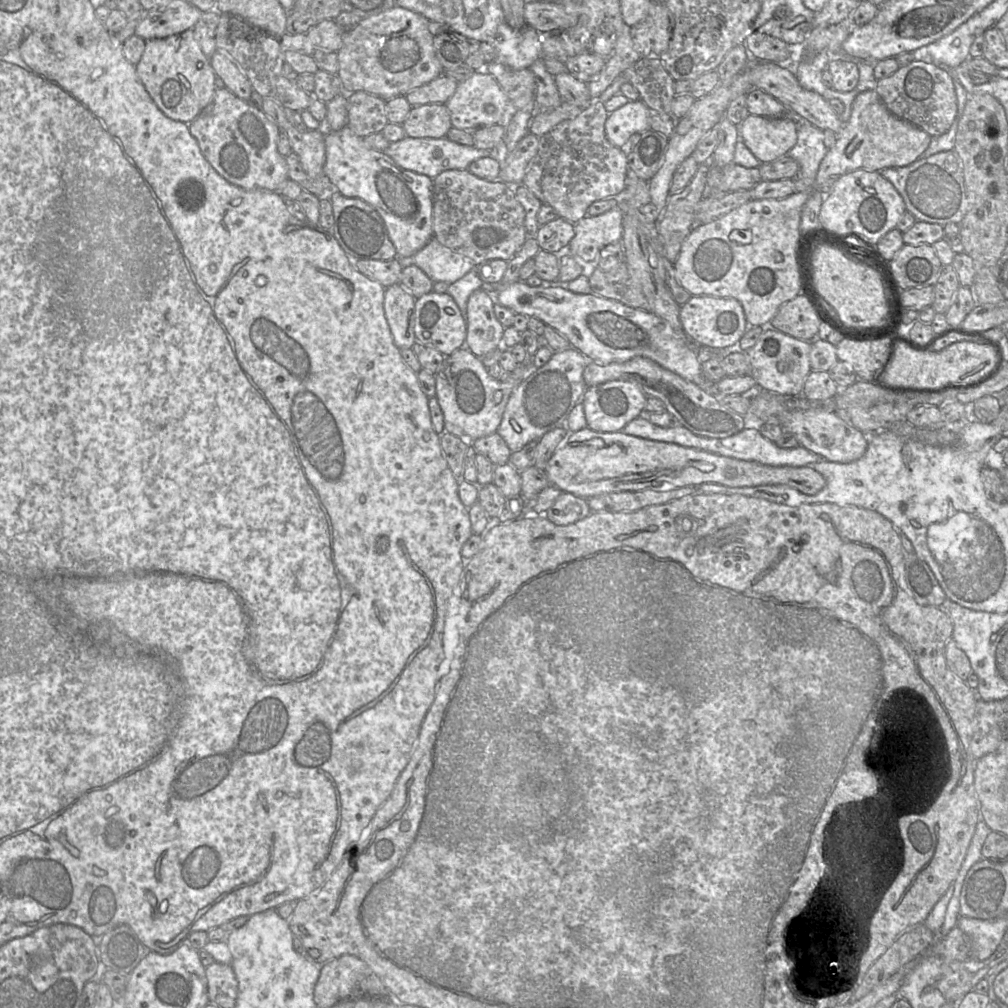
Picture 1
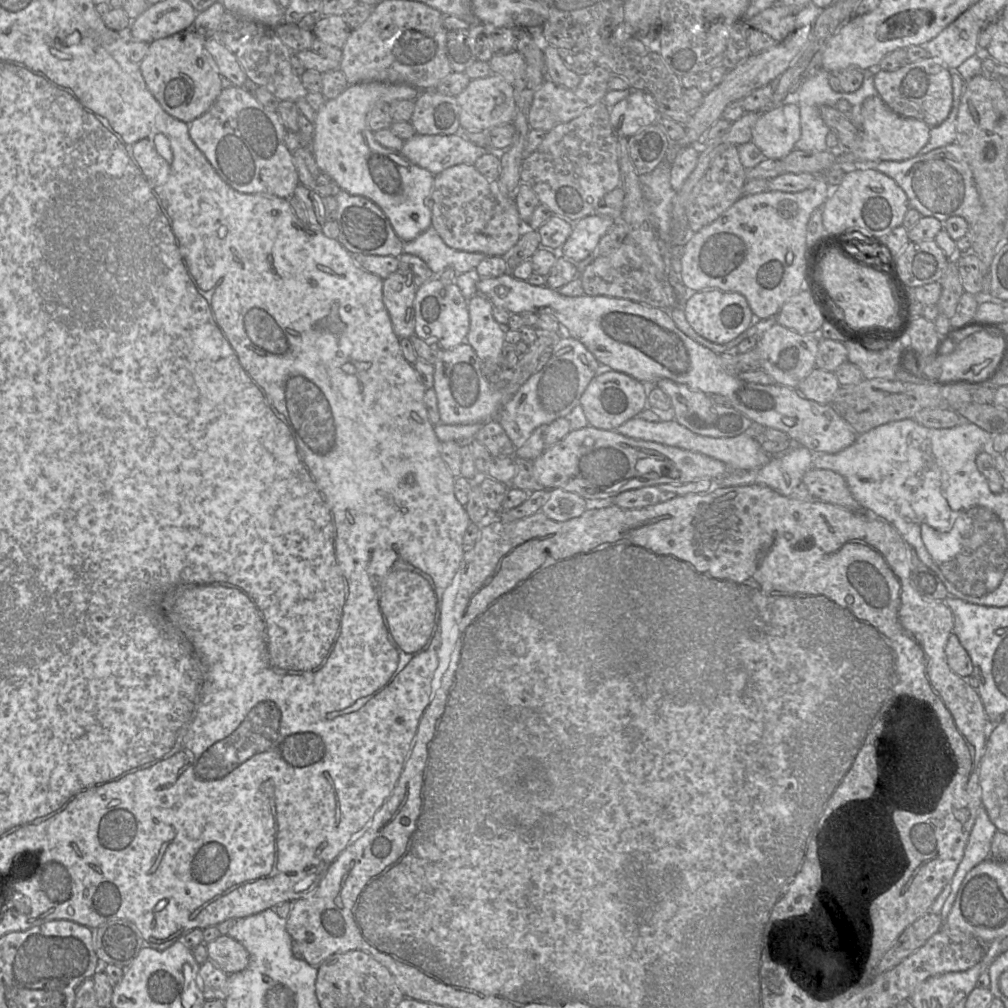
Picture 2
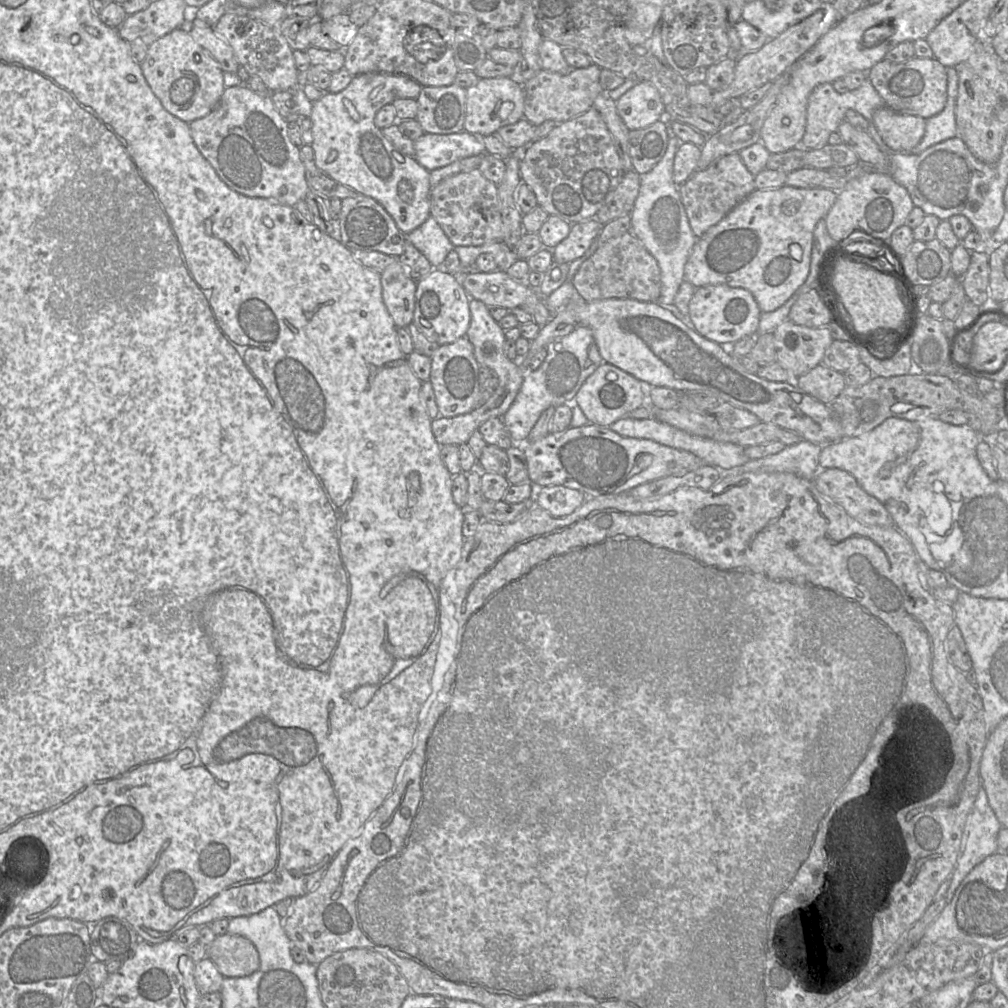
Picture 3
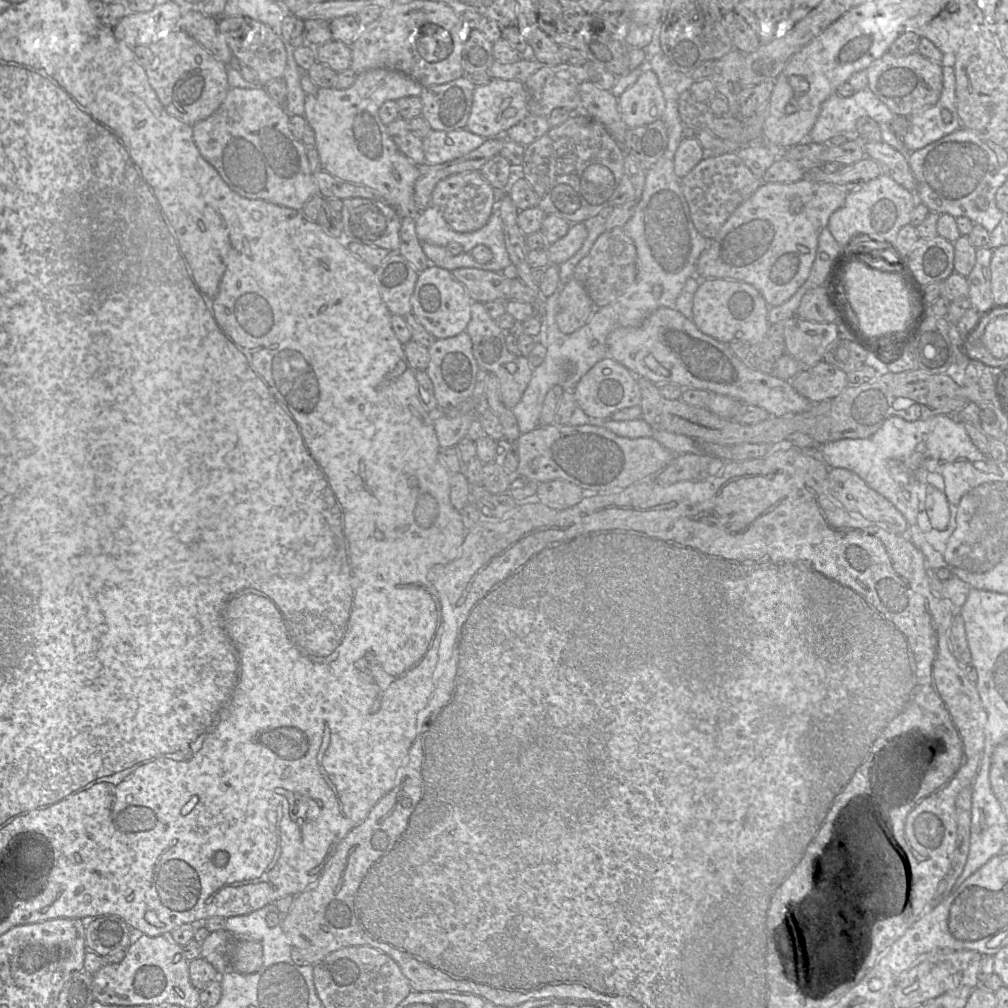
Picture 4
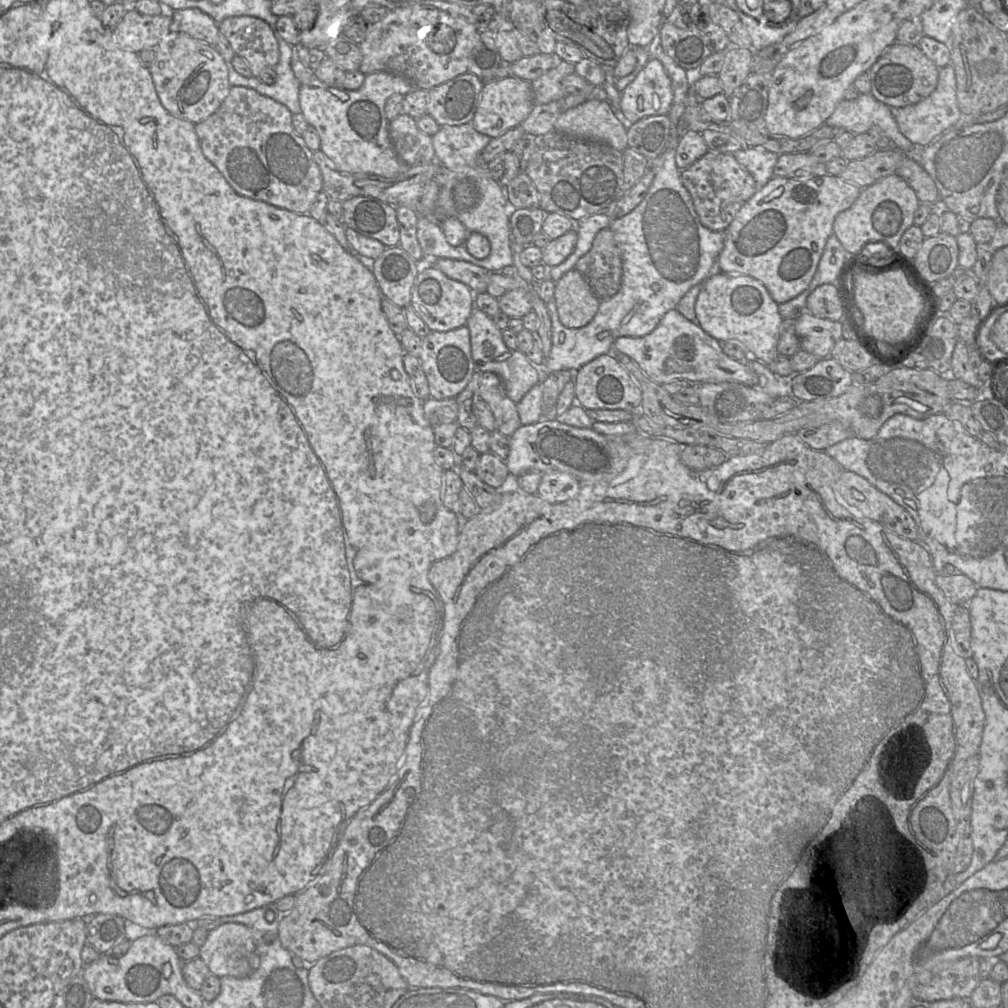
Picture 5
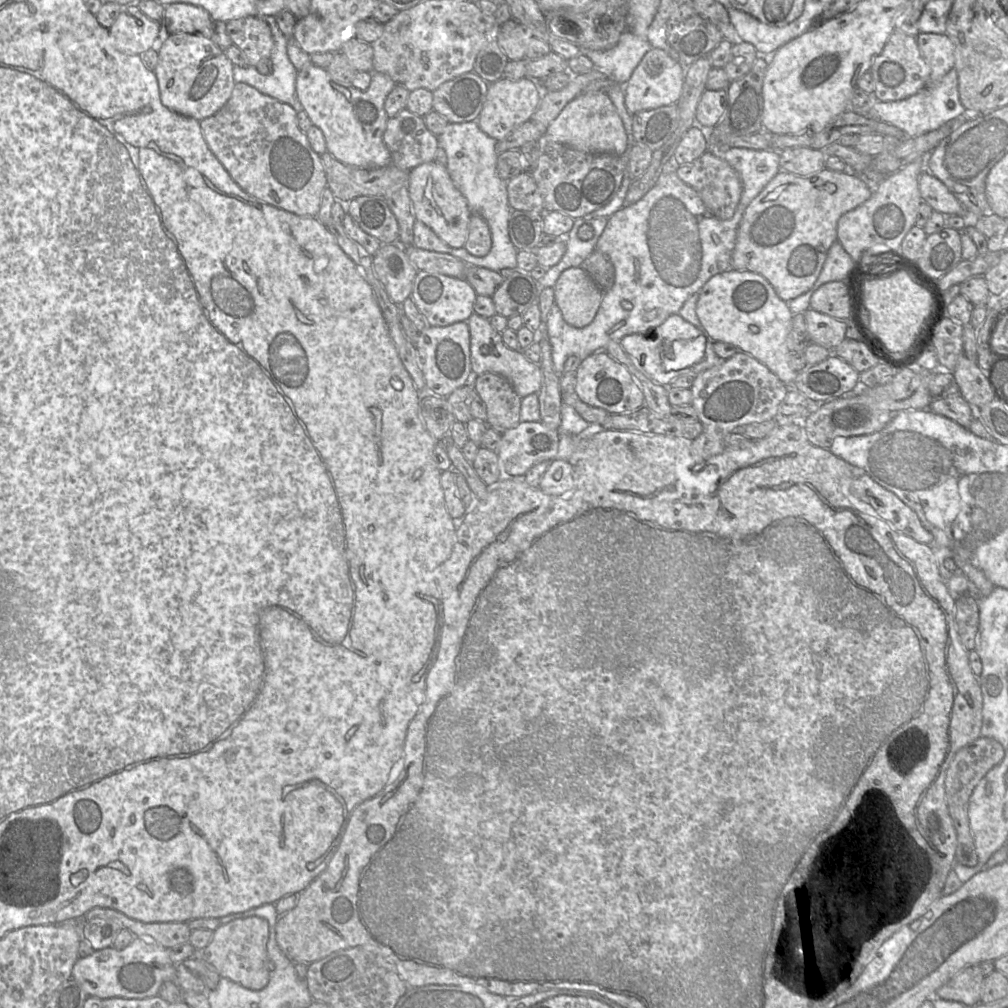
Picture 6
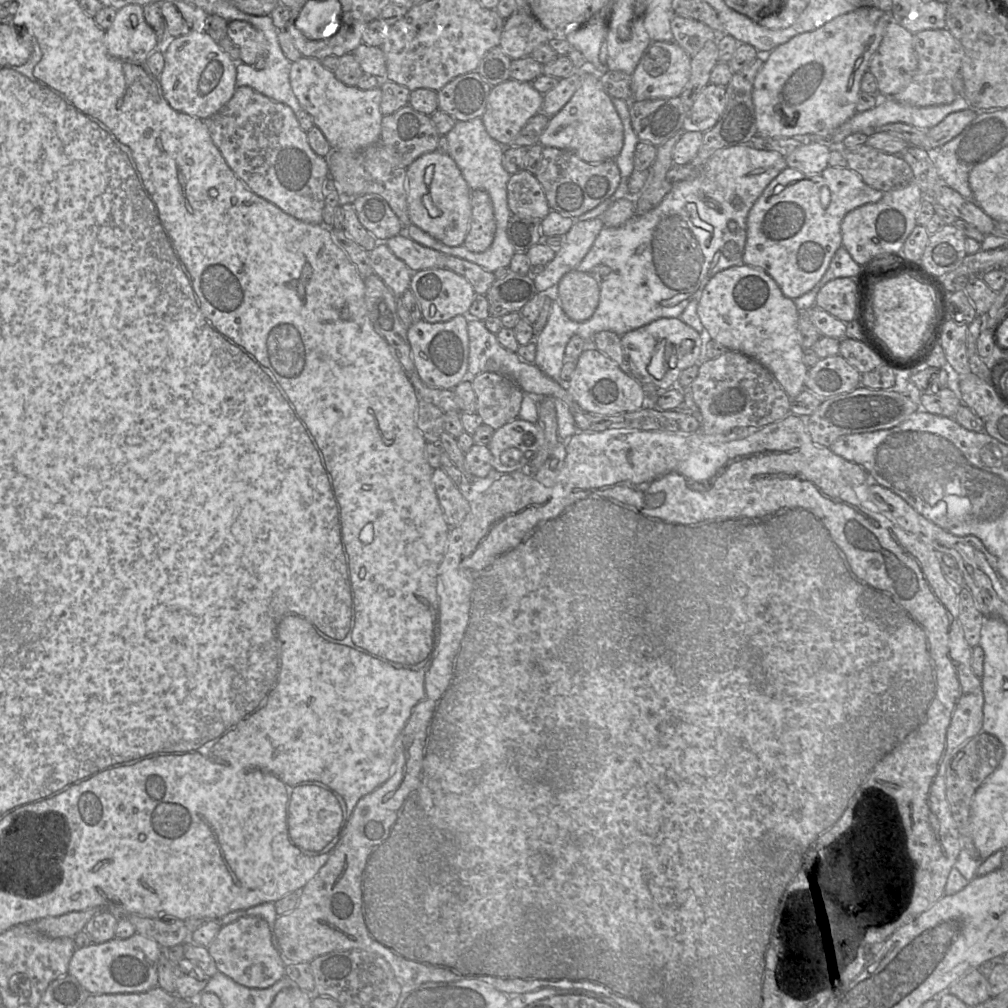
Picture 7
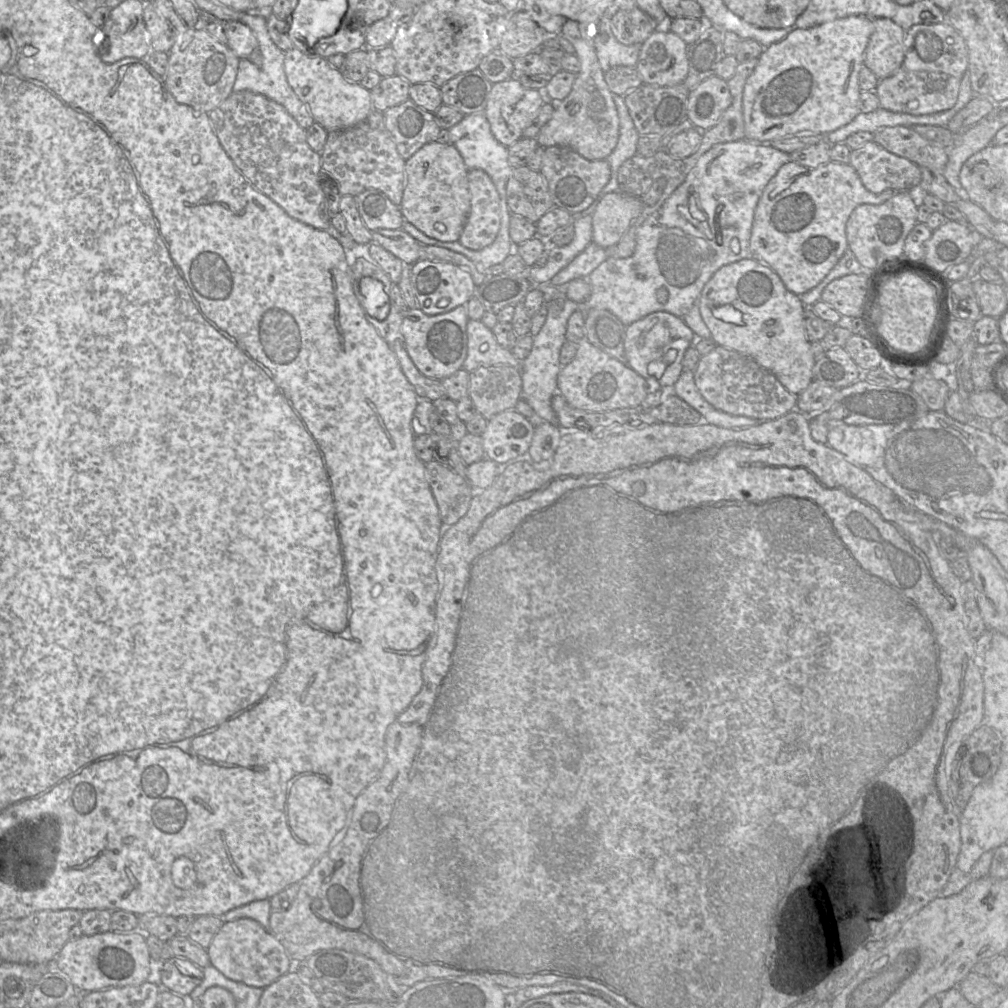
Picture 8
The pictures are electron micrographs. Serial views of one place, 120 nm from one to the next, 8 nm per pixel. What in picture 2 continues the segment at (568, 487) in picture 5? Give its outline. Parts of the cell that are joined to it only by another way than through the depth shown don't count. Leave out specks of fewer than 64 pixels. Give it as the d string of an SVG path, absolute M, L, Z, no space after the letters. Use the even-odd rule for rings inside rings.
M561 488L549 489L548 499L540 511L551 520L565 522L579 517L586 510L586 500Z

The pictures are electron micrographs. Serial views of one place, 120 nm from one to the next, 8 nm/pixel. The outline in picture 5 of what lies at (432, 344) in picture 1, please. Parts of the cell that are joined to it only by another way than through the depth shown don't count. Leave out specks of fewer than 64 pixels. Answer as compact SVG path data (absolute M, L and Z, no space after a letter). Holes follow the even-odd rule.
M425 263L415 279L411 305L431 331L447 332L466 325L474 307L473 291L464 283L450 279L430 263Z

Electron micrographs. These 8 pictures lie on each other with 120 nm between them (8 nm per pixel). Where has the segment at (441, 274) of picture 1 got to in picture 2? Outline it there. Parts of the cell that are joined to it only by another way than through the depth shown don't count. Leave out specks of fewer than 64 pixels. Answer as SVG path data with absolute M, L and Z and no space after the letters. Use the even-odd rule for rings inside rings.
M432 226L415 239L404 242L402 251L422 259L434 274L439 274L446 267L452 267L457 274L475 270L487 257L483 253L470 253L450 248Z

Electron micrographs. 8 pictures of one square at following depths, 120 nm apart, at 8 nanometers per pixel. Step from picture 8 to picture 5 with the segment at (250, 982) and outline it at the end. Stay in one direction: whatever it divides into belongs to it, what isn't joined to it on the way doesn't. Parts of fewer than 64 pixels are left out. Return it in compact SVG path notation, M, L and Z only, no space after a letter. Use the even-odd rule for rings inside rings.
M224 923L209 931L206 942L200 947L200 958L210 969L210 973L219 977L248 977L253 971L250 956L255 952L256 945L252 931L241 923Z

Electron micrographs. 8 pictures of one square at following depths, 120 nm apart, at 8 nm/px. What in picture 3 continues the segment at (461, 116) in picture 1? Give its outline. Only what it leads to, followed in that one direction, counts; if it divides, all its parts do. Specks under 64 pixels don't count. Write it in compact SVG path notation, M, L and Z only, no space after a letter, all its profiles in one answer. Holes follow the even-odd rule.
M496 77L479 79L474 85L466 89L466 113L464 131L476 136L488 136L496 133L501 127L512 125L524 117L525 91L516 78Z

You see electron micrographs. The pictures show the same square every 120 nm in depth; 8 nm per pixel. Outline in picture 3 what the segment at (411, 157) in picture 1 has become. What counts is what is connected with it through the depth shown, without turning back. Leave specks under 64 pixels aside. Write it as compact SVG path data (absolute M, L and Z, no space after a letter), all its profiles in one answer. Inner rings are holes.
M464 130L452 134L424 133L414 141L414 158L422 167L432 171L463 158L488 154L482 137Z

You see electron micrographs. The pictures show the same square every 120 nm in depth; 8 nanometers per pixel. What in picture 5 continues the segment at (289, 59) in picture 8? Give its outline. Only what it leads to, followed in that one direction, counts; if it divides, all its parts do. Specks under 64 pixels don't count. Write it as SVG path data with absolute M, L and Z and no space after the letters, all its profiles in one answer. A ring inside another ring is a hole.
M385 71L367 74L362 86L358 90L345 90L329 86L315 76L306 84L302 84L299 91L301 113L310 126L313 126L320 137L320 150L331 160L336 170L343 173L365 173L385 178L398 176L406 165L396 153L389 136L385 105L393 94L406 95L416 88L408 79Z

